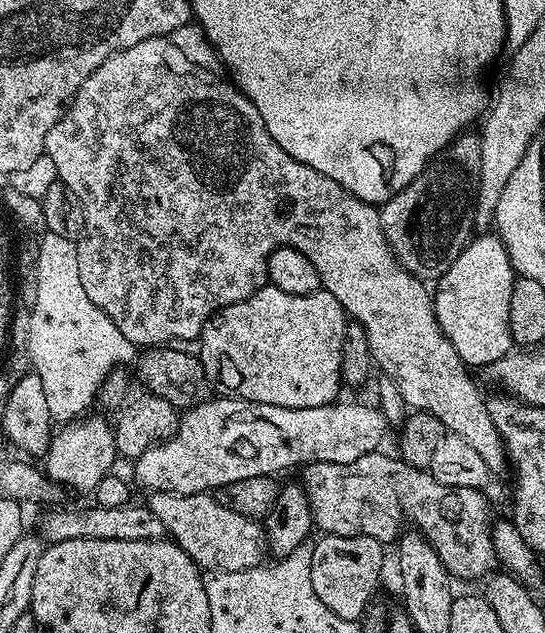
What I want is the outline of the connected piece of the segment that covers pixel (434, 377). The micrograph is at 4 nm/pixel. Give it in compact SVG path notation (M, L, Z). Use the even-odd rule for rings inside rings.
M189 24L169 34L142 40L142 44L118 50L102 64L98 64L98 68L94 68L82 88L78 88L58 124L54 124L50 132L46 132L44 153L54 160L57 179L67 189L72 190L74 196L78 196L84 209L84 233L76 242L78 280L82 280L82 289L85 290L86 296L90 296L90 300L94 300L94 304L98 304L98 308L102 308L102 312L106 312L106 316L110 316L110 320L114 320L118 332L122 332L122 336L126 336L126 340L130 340L133 346L151 348L157 344L195 343L212 315L230 304L246 300L254 292L269 285L270 252L274 252L279 246L298 248L298 252L302 252L302 256L306 256L306 260L310 260L310 264L318 268L322 289L330 292L330 296L334 296L334 300L342 304L349 319L360 322L362 328L366 328L366 340L370 340L373 363L381 370L379 373L383 377L398 384L398 392L402 392L402 400L406 400L408 407L442 420L447 433L462 436L462 440L471 444L478 451L478 456L486 460L493 475L502 473L504 466L506 470L509 465L508 450L498 428L494 428L494 420L490 420L486 394L480 391L479 384L468 375L471 374L469 367L465 366L462 356L454 352L454 344L450 344L450 340L442 332L436 319L436 303L429 287L427 290L424 287L427 285L421 279L406 272L406 268L402 268L402 264L393 256L390 244L382 232L379 209L371 202L355 198L346 188L342 188L342 184L330 180L330 176L310 168L310 164L302 164L302 160L294 160L290 152L282 152L282 148L278 148L274 136L266 132L266 124L262 116L258 116L258 108L254 108L251 100L229 78L216 47L208 43L199 25Z

